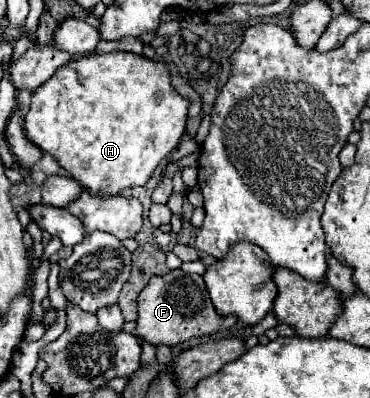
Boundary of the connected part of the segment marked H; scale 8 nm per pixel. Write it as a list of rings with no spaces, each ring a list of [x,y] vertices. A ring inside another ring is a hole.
[[[133,52],[91,54],[71,58],[33,94],[31,108],[25,116],[25,134],[33,144],[55,156],[77,182],[91,194],[109,196],[123,188],[143,186],[155,168],[177,148],[185,126],[191,100],[181,96],[171,84],[171,70],[161,60],[149,60]]]

